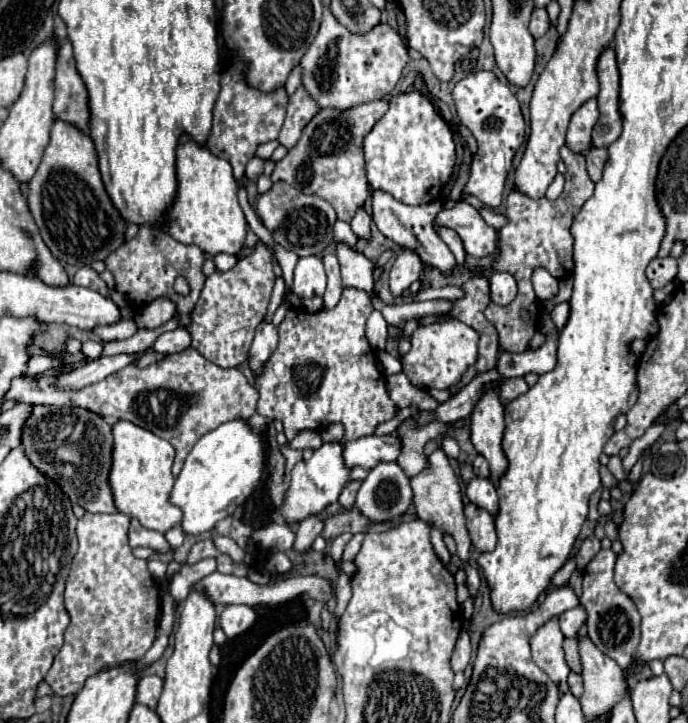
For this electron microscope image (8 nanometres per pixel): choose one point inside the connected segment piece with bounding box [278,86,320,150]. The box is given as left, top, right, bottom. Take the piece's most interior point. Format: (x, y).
(301, 109)

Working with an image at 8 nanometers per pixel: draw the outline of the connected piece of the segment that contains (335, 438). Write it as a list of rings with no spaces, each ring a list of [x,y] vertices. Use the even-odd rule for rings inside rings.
[[[332,424],[322,432],[322,440],[324,442],[340,442],[344,436],[344,428],[342,424]]]

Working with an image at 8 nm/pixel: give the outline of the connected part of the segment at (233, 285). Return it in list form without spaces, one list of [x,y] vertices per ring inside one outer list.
[[[262,242],[256,244],[252,254],[240,258],[234,268],[208,276],[192,312],[192,324],[188,326],[192,332],[192,348],[222,368],[234,368],[246,362],[256,326],[264,320],[274,282],[272,256]]]

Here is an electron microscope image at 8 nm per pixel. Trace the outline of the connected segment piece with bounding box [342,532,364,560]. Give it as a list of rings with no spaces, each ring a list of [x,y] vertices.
[[[364,532],[354,534],[352,540],[346,544],[346,550],[344,550],[342,560],[354,560],[354,556],[358,554],[358,550],[360,550],[360,546],[362,546],[362,540],[364,540]]]

